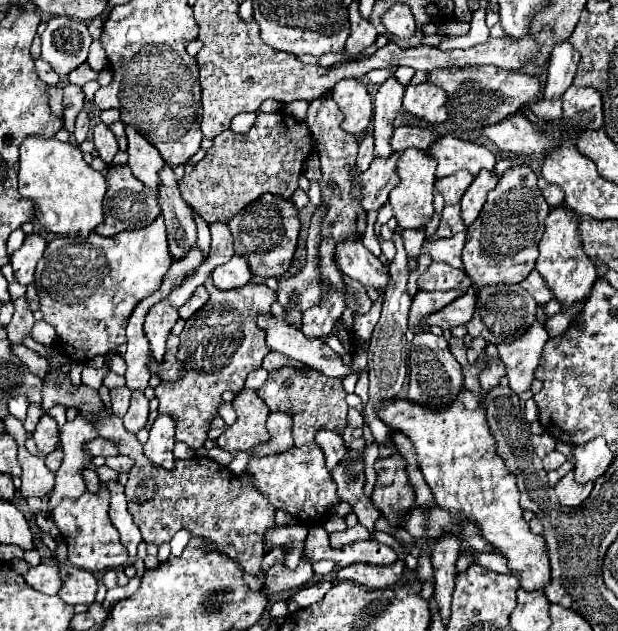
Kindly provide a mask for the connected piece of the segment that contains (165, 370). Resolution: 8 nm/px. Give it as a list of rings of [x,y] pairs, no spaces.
[[[171,335],[167,339],[167,353],[165,353],[165,361],[161,365],[157,365],[153,359],[151,359],[151,373],[157,373],[161,377],[161,381],[179,381],[183,377],[183,371],[181,371],[181,363],[177,361],[177,349],[179,349],[179,337],[177,335]]]

